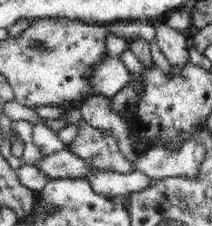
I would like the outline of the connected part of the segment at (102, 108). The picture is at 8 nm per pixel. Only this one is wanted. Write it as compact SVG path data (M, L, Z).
M94 96L85 100L80 108L81 116L94 128L109 130L116 137L118 149L136 166L139 150L129 139L126 121L115 114L110 105L110 98Z

